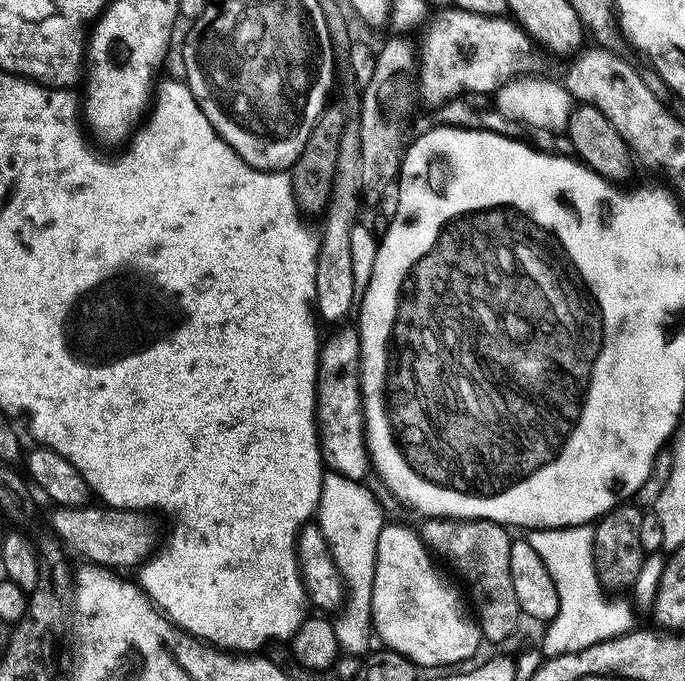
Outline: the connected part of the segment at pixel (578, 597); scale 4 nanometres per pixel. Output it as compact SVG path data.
M592 524L573 528L533 528L526 539L534 546L538 558L546 562L546 570L550 570L550 578L554 578L554 590L558 590L558 614L544 632L542 651L545 657L586 650L586 646L594 646L594 642L633 631L631 606L620 600L624 598L609 598L600 586L594 554L596 529Z

